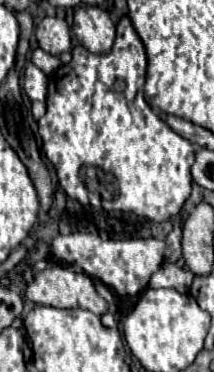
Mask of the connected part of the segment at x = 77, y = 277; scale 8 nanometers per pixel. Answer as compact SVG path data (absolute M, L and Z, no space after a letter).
M51 265L41 270L39 274L35 274L25 288L25 296L35 304L53 306L53 308L85 308L95 312L97 316L107 312L107 302L97 294L93 280L85 272L77 272L67 266Z

